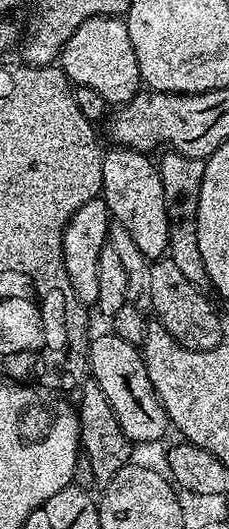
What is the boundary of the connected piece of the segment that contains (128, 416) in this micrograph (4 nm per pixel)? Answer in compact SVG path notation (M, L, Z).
M106 330L103 336L95 335L88 349L89 375L104 390L104 398L112 405L112 414L120 422L120 430L135 445L150 444L168 432L166 411L148 378L148 370L142 361L142 353L135 345L124 342L124 338L115 336L113 331Z

